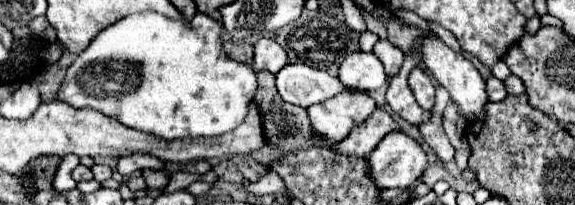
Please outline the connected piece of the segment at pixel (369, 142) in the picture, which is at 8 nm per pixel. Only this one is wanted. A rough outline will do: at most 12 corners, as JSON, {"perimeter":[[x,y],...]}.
{"perimeter":[[376,108],[338,144],[342,154],[368,156],[396,122]]}

